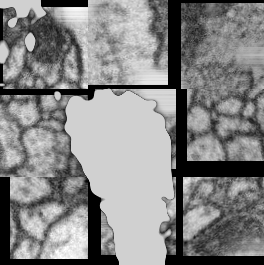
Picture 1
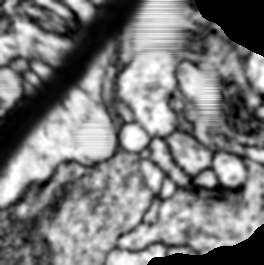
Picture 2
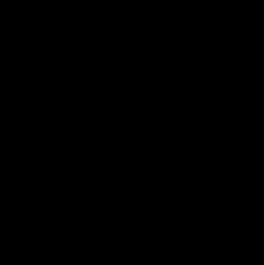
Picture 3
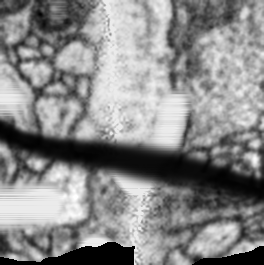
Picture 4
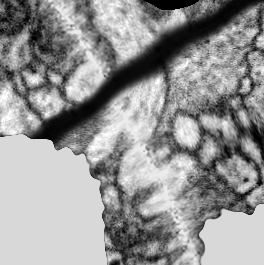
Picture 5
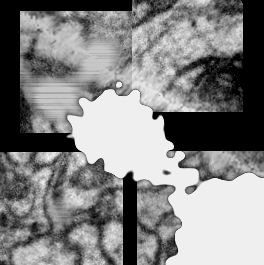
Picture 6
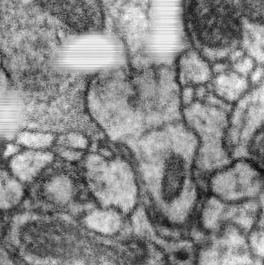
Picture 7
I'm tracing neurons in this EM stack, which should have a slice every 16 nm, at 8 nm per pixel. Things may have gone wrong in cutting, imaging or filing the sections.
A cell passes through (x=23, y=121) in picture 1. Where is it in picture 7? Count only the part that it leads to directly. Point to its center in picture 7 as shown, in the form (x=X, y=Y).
(x=231, y=87)

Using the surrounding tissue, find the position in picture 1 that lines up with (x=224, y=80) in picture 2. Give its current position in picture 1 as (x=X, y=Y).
(x=201, y=251)

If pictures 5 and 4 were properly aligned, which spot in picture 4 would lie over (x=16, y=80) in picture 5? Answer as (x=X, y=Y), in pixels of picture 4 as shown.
(x=9, y=53)

